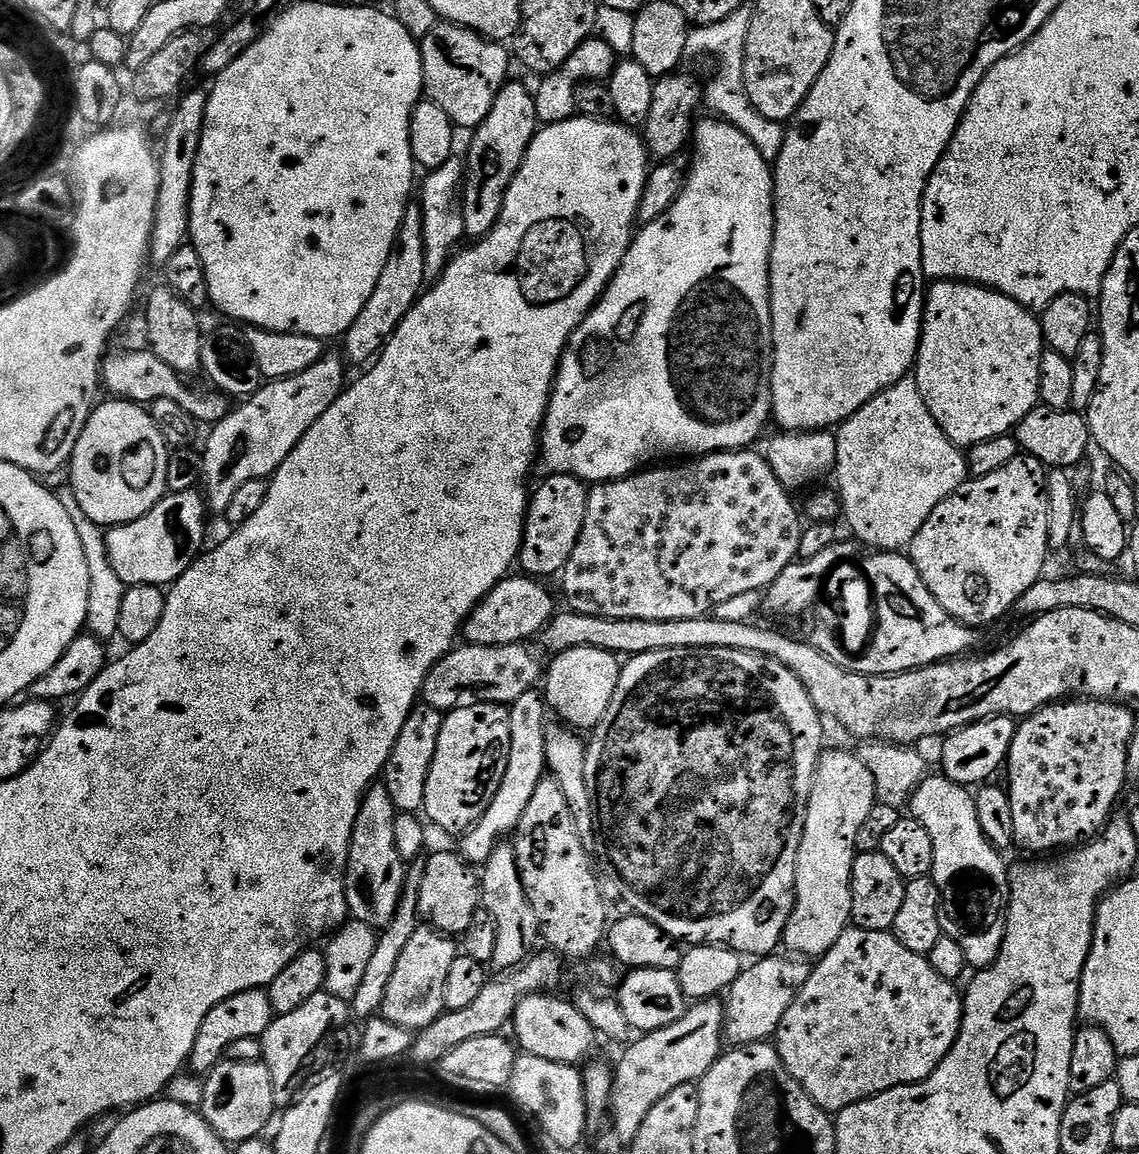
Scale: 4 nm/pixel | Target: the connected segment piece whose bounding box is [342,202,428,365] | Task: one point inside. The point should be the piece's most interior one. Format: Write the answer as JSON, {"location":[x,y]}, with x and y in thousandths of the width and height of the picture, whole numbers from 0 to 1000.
{"location":[350,249]}

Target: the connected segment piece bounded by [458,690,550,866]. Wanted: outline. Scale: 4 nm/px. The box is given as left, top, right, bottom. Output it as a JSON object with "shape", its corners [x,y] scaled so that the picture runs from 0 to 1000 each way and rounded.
{"shape":[[[471,598],[458,601],[458,605],[452,607],[446,614],[446,618],[448,657],[441,681],[437,681],[437,688],[434,688],[434,695],[430,695],[427,705],[423,705],[421,711],[414,719],[406,722],[403,729],[405,731],[402,732],[404,741],[415,750],[424,750],[434,740],[435,734],[452,722],[462,698],[465,698],[465,692],[469,692],[469,685],[472,685],[472,678],[479,672],[479,633],[483,627],[483,617],[477,602]]]}

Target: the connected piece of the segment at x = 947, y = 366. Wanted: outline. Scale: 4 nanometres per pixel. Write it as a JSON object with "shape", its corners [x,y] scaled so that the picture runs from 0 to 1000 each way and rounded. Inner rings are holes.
{"shape":[[[824,243],[814,250],[802,325],[817,359],[820,359],[820,366],[824,366],[840,388],[849,390],[856,385],[884,378],[901,359],[904,359],[913,345],[911,321],[917,304],[917,288],[910,271],[898,267],[890,258],[874,250],[841,243]]]}

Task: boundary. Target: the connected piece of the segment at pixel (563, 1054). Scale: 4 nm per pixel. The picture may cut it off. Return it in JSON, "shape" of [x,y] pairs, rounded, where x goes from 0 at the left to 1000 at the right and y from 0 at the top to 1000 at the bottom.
{"shape":[[[477,860],[463,863],[451,875],[448,891],[449,893],[453,893],[451,901],[459,914],[506,924],[517,918],[516,911],[525,902],[525,895],[518,889],[518,886],[514,886],[514,882],[511,882],[511,879],[507,879],[501,866],[491,867],[490,864],[491,862]]]}

